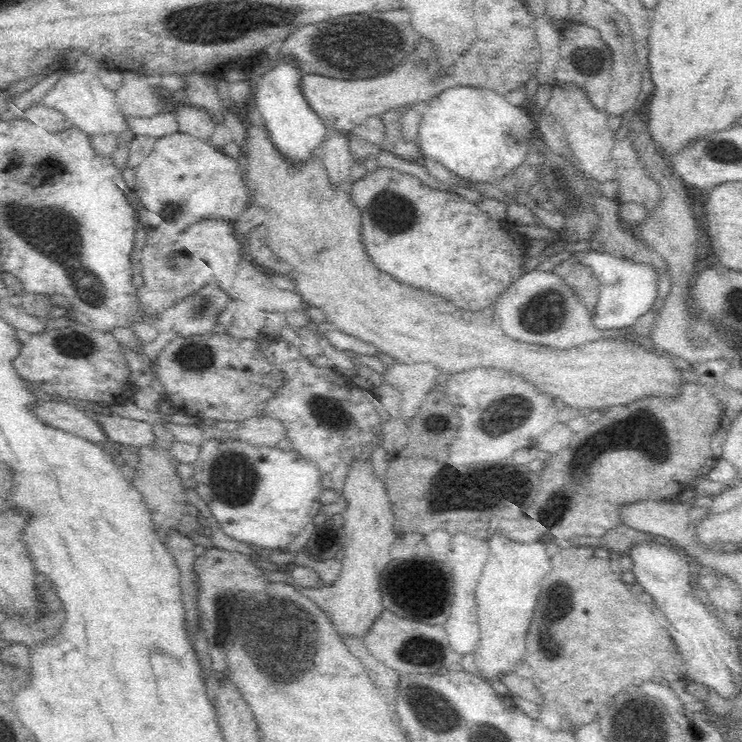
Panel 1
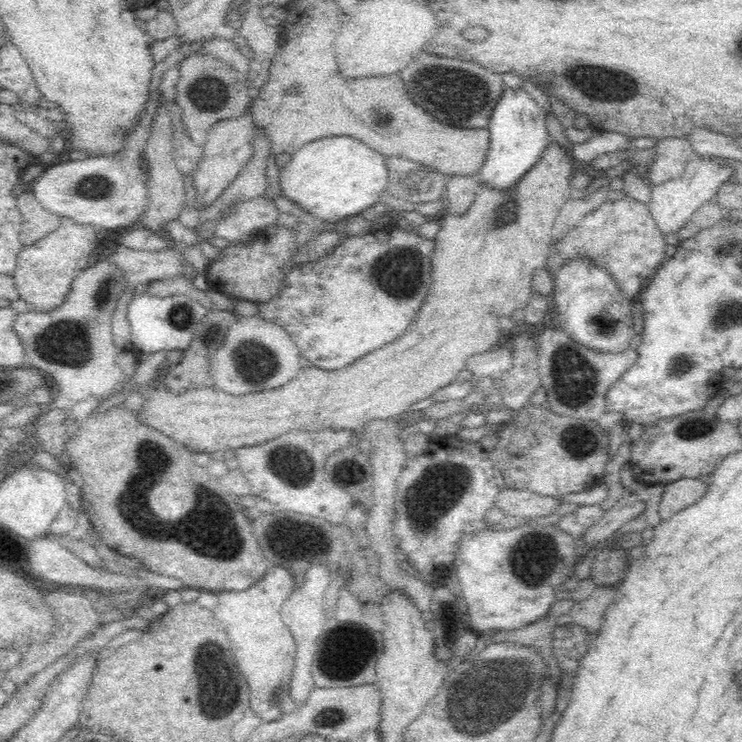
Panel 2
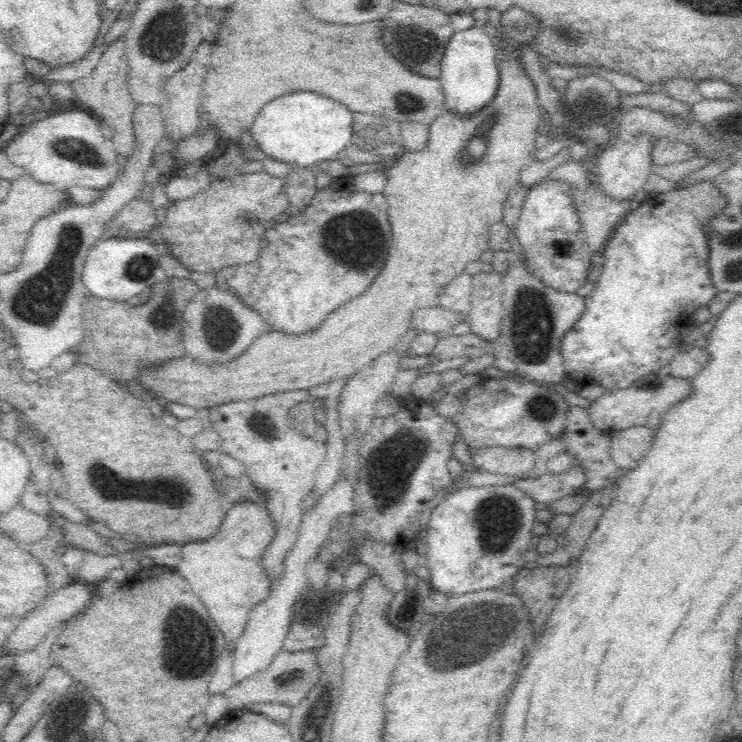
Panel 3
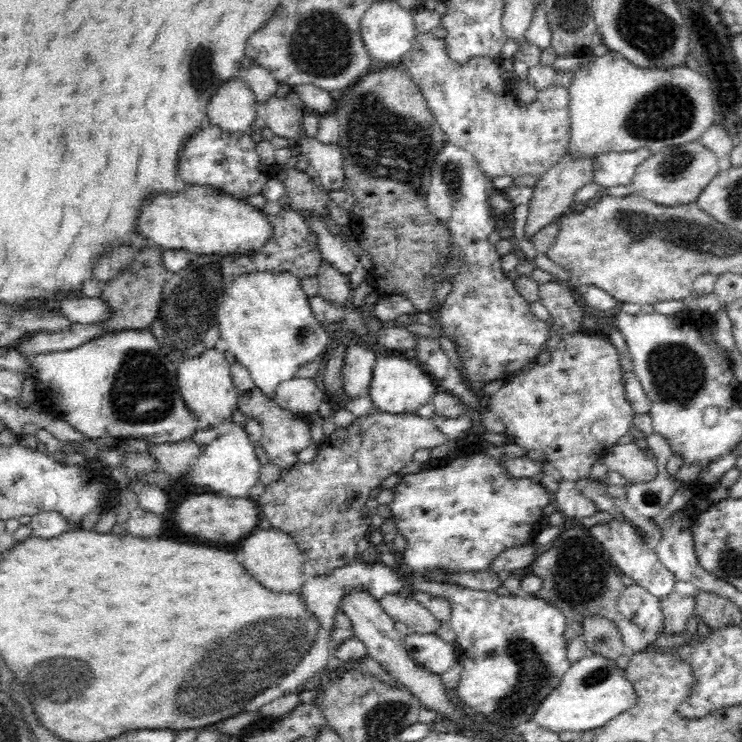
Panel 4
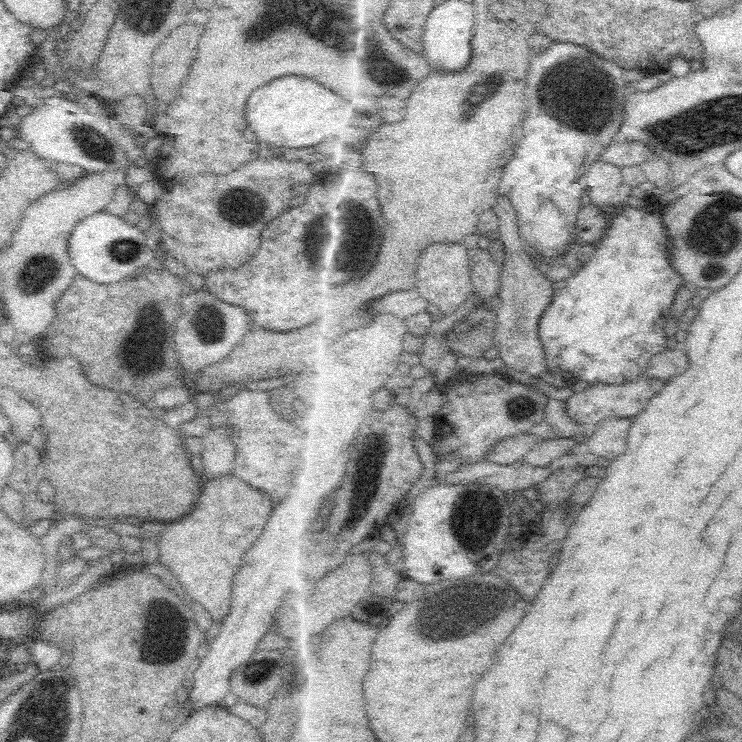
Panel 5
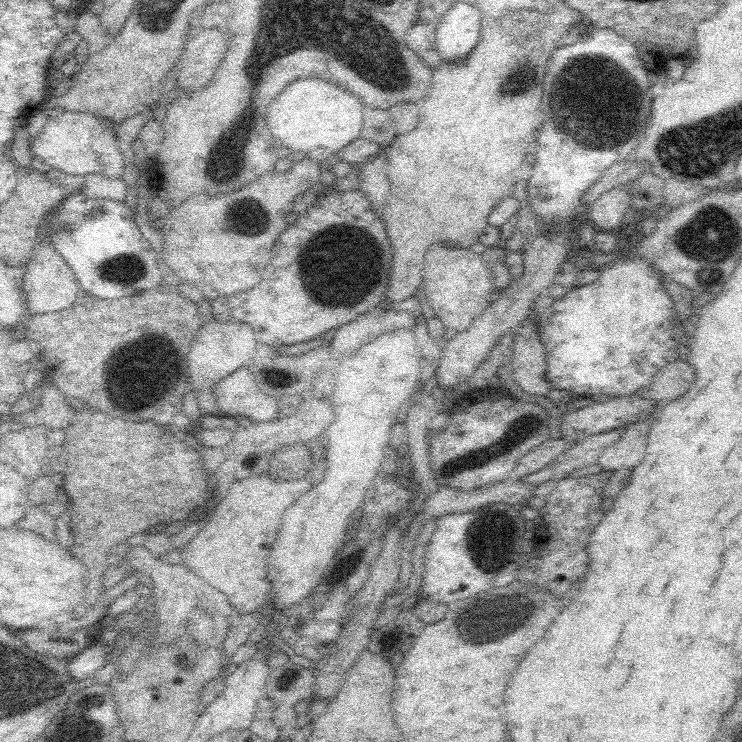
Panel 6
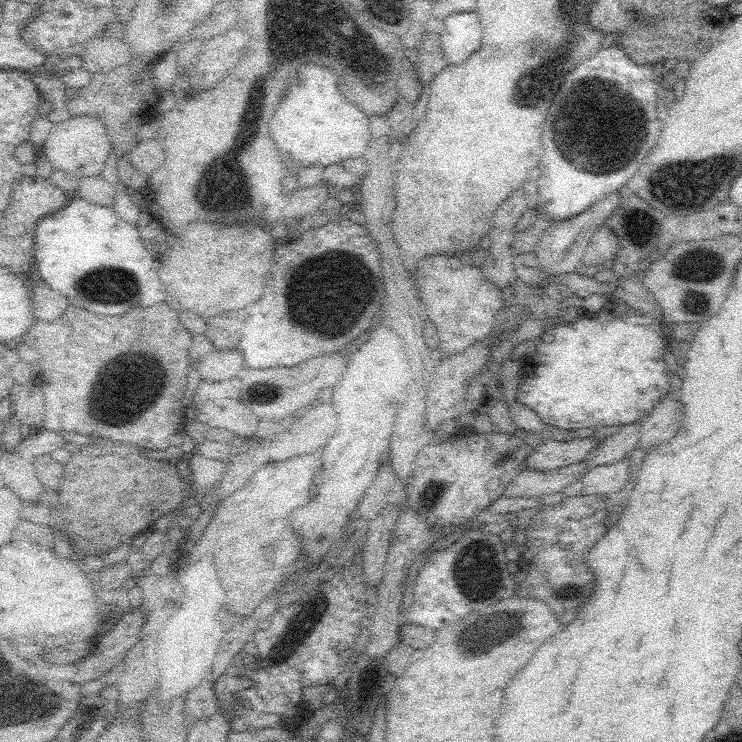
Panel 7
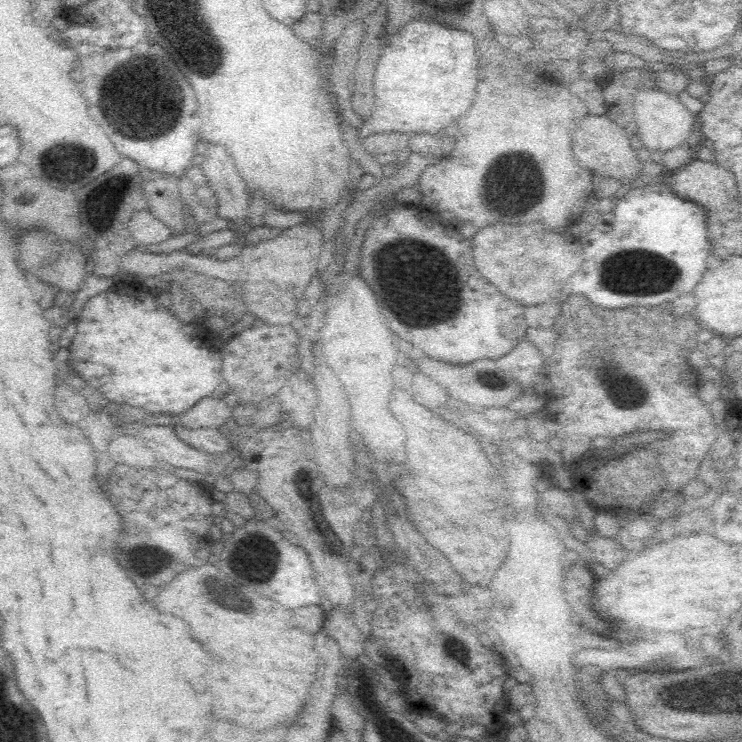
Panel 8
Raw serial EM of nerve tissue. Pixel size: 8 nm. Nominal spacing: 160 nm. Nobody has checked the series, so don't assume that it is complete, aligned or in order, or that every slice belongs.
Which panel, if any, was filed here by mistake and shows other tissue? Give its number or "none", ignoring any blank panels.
4

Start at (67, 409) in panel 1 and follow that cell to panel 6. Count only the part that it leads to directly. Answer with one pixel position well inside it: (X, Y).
(628, 452)

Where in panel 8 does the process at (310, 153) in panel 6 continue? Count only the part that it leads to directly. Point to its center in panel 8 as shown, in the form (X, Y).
(427, 76)

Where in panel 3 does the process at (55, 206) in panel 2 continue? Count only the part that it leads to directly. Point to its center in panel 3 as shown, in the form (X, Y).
(68, 149)

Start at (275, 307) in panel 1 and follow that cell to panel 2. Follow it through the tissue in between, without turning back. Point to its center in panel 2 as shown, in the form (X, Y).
(494, 363)

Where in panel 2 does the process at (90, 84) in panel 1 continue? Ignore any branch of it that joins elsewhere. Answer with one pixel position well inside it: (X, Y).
(672, 204)

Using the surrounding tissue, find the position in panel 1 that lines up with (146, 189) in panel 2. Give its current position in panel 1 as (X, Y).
(655, 148)

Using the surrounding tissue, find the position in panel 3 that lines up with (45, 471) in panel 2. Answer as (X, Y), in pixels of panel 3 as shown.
(11, 433)

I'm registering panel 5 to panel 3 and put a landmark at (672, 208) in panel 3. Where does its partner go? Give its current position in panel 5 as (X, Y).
(666, 202)

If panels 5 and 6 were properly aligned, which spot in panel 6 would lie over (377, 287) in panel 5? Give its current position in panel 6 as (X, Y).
(387, 305)

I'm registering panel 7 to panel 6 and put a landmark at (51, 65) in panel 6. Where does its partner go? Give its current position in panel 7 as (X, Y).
(53, 76)

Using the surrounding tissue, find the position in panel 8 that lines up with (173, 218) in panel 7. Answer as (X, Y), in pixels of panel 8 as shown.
(566, 203)

